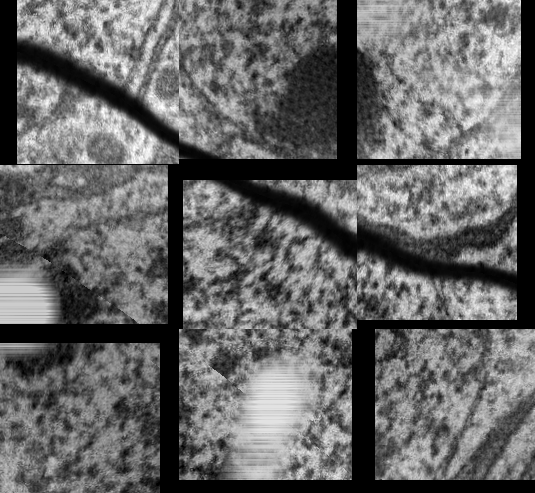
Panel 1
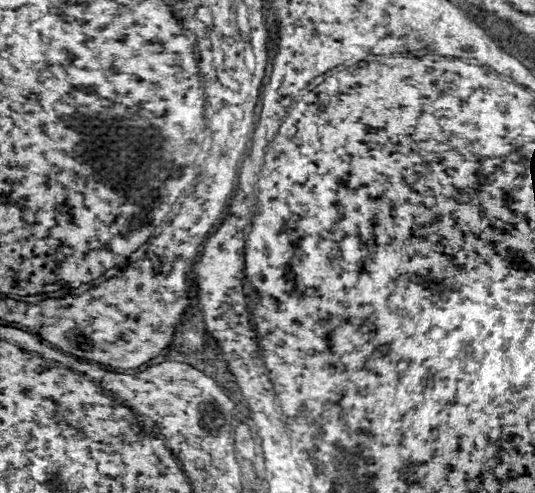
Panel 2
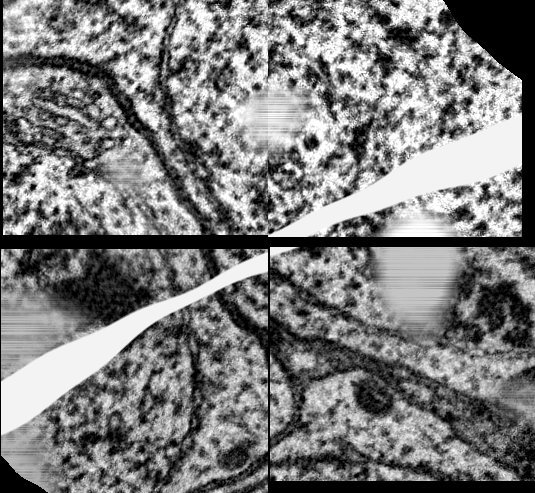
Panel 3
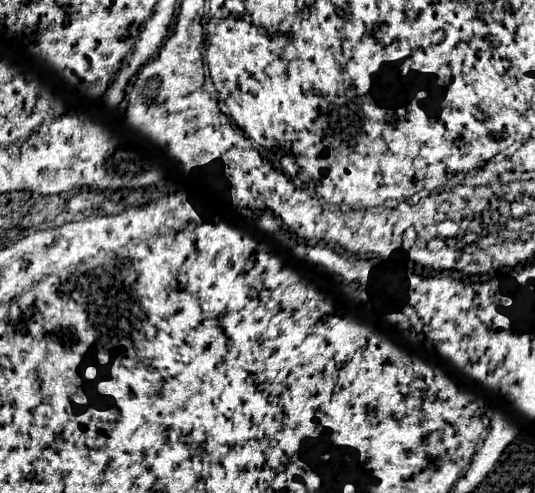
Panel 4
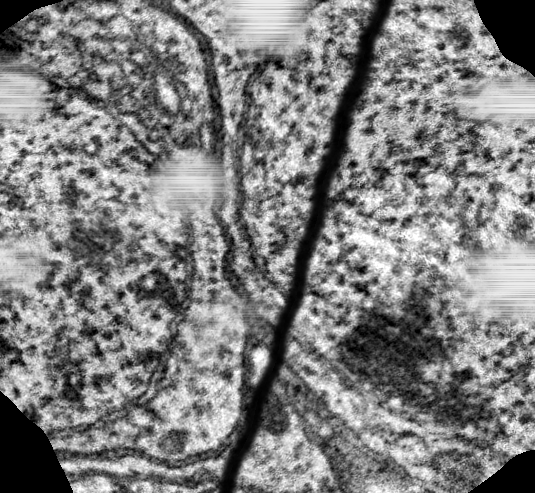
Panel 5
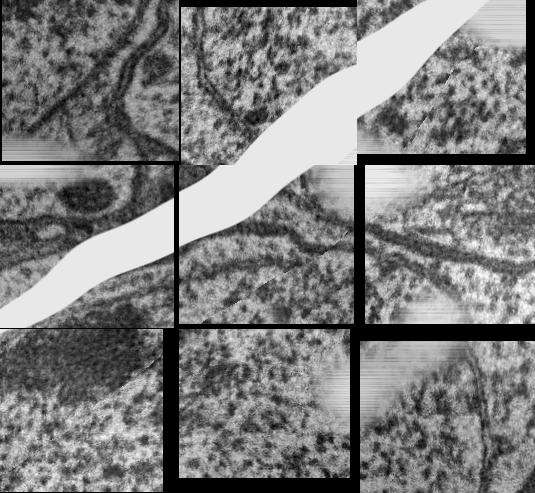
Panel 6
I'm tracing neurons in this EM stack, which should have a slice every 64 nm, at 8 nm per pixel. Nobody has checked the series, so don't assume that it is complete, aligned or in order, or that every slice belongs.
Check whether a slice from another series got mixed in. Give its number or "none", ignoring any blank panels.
none

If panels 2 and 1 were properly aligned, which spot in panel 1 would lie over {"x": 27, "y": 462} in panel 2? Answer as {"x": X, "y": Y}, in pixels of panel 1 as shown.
{"x": 36, "y": 18}

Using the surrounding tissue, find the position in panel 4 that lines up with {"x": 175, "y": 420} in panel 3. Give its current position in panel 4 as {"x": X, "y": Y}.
{"x": 233, "y": 76}

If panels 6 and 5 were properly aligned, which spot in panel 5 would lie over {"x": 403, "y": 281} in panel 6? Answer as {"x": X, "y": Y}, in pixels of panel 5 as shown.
{"x": 258, "y": 155}

